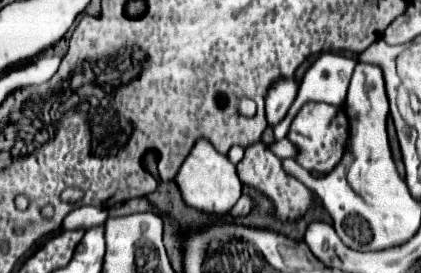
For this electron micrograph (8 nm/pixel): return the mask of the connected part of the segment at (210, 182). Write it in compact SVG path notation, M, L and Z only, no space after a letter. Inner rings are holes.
M200 140L192 148L190 156L186 158L186 162L182 164L182 168L176 176L176 184L180 188L182 200L190 208L196 208L196 210L202 210L208 214L218 214L218 216L224 216L238 202L238 198L242 194L242 184L238 180L236 166L228 160L228 156L218 154L206 140Z

